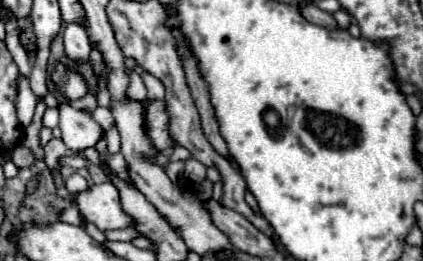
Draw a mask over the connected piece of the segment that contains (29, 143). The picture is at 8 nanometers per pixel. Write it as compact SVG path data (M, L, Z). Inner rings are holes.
M38 103L34 121L32 121L30 127L24 129L24 137L22 137L22 143L34 151L36 159L44 157L44 149L42 149L40 143L38 143L38 133L40 133L40 129L42 129L42 113L44 113L44 109L46 109L46 105L44 105L44 103Z

